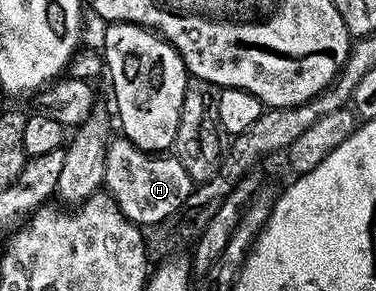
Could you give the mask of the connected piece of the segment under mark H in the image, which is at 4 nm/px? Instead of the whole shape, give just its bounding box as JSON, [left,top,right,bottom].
[103,135,194,227]

